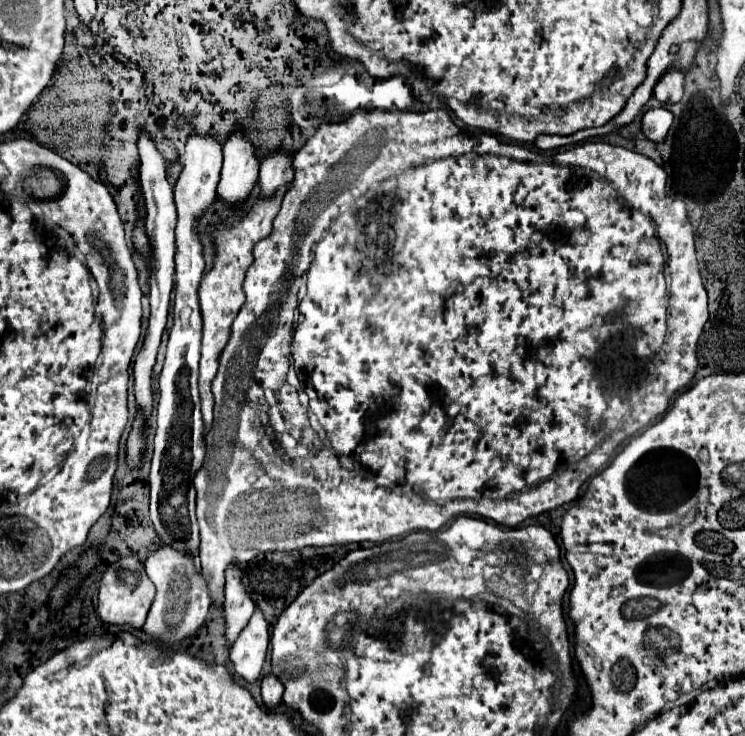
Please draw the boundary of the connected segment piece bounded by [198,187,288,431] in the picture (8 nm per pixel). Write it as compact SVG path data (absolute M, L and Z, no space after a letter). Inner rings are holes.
M282 187L274 197L262 201L258 199L250 213L240 219L234 227L216 227L214 237L216 237L216 259L214 259L214 269L204 275L200 283L200 309L202 309L202 319L204 319L204 331L202 331L202 357L200 357L200 397L202 397L202 419L206 425L206 431L212 425L212 407L214 407L214 397L212 397L212 379L218 371L218 355L224 349L228 335L230 335L230 325L234 317L238 315L238 309L244 303L244 293L242 293L242 283L246 277L246 269L250 267L252 261L252 249L254 245L270 235L272 231L272 219L278 213L282 195L288 191L288 187Z

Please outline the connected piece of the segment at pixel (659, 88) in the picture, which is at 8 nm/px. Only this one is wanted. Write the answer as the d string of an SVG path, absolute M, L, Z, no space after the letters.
M668 71L654 89L654 97L660 103L678 103L684 93L684 75L680 71Z

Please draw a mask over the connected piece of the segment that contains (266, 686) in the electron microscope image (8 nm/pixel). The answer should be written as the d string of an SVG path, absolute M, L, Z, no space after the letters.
M274 675L264 677L264 679L260 681L260 685L262 685L262 701L264 701L264 705L266 705L268 709L280 705L282 693L284 693L284 685L282 685Z

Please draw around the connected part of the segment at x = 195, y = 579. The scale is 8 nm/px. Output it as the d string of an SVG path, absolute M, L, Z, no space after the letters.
M160 547L152 557L148 557L146 573L150 581L156 585L156 599L150 607L144 633L166 647L174 647L176 643L194 637L208 619L210 595L206 591L204 577L194 569L190 557L168 547Z

